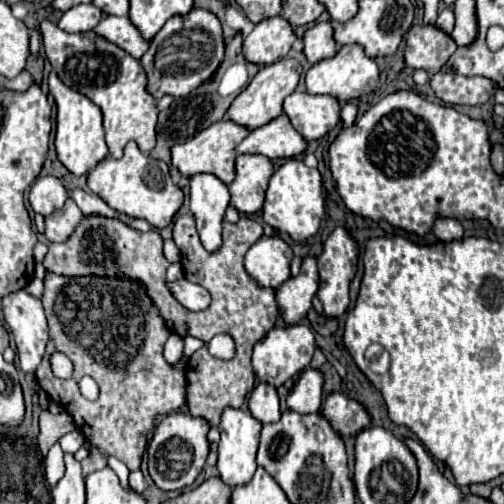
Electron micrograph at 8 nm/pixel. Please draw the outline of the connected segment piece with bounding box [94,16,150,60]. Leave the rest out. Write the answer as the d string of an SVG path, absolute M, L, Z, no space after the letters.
M104 16L100 24L94 28L94 32L118 44L122 50L126 50L136 60L140 60L150 46L150 42L142 38L140 30L126 16Z

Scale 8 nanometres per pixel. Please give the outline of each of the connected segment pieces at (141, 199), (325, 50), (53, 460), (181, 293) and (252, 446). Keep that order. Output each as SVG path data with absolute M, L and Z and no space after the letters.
M130 142L124 148L124 156L120 160L114 160L108 156L94 170L90 170L88 186L110 208L114 208L130 218L144 218L156 230L168 226L184 202L184 192L172 182L172 178L168 174L168 164L144 154L136 146L136 142Z
M318 22L316 26L308 28L304 34L304 54L308 62L316 64L324 58L332 58L338 52L338 44L334 40L332 22Z
M56 442L50 448L48 458L46 458L46 480L48 480L48 486L56 486L56 482L64 474L64 460L62 460L62 456L64 456L64 452L62 452L60 444Z
M180 278L180 280L174 280L174 282L166 282L166 286L172 292L172 296L182 306L186 306L190 310L204 310L210 304L210 294L202 286L192 284L186 278Z
M226 406L222 412L222 422L220 422L220 442L218 442L218 472L222 480L228 486L238 486L250 482L256 470L256 450L258 450L258 438L262 430L262 422L258 422L248 410L242 408L232 408Z

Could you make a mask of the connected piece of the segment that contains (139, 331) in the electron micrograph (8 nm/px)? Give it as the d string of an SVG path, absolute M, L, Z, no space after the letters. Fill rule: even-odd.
M46 272L42 304L48 318L50 340L46 344L46 354L34 374L42 390L74 418L76 428L98 448L96 454L88 456L88 460L82 460L84 476L104 468L108 454L122 460L130 470L140 468L144 446L146 446L146 434L150 432L154 418L180 410L186 404L184 370L172 368L162 356L162 348L170 336L170 330L166 330L166 324L162 322L162 318L158 318L158 310L154 310L154 304L150 302L150 298L146 298L146 292L136 282L110 280L110 278L86 278L86 276L66 278L66 276ZM54 352L64 352L72 360L74 376L70 380L58 380L50 376L50 356ZM84 374L90 374L100 386L100 398L96 402L86 400L78 392L76 382Z

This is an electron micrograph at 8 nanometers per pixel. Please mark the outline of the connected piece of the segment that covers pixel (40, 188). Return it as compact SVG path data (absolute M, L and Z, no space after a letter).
M42 176L32 184L30 190L30 204L36 214L50 216L60 210L68 198L68 190L56 176Z

